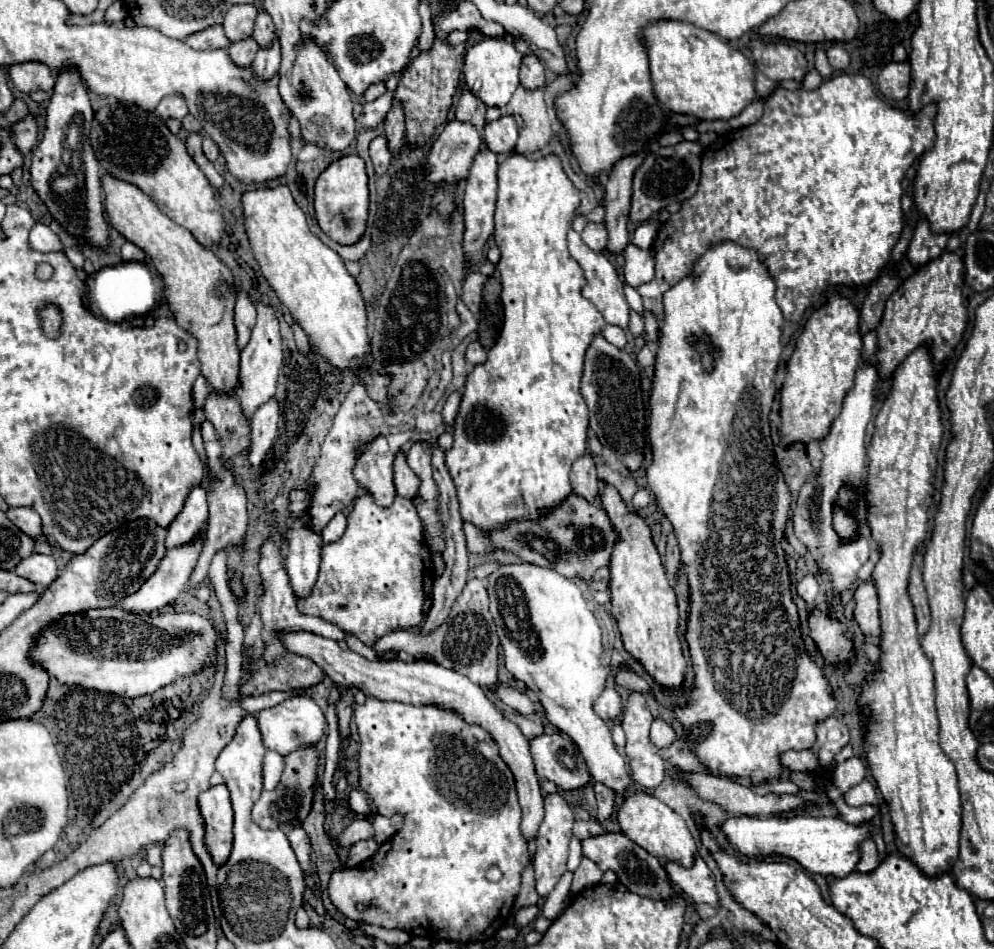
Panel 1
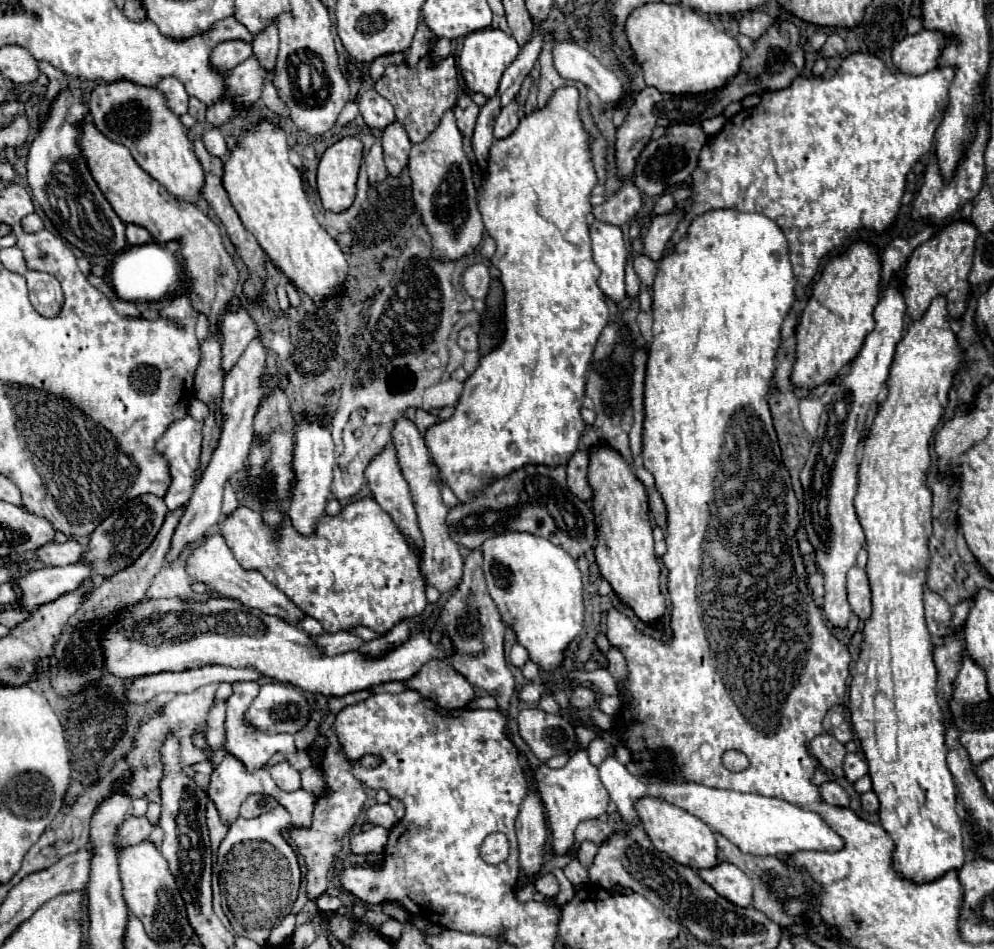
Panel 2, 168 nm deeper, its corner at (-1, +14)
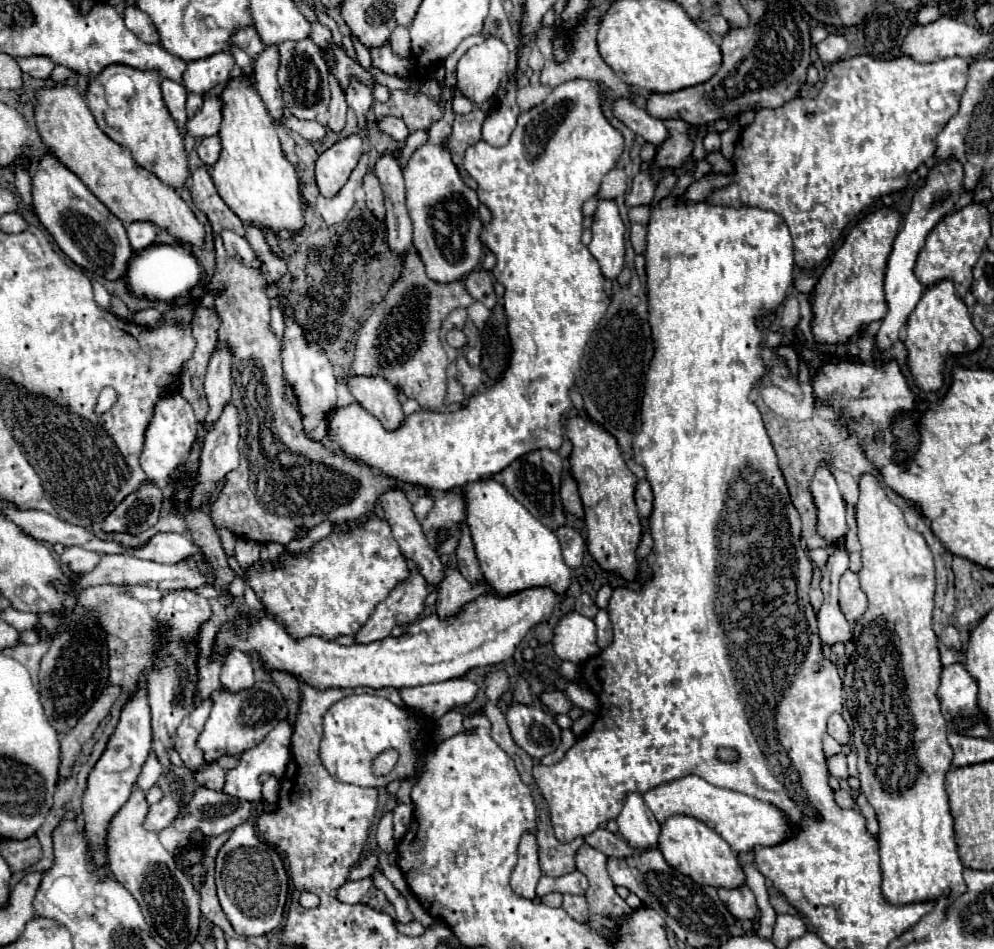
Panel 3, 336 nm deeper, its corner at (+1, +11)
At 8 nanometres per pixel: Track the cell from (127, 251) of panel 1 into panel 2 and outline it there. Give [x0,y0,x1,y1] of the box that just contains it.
[127,225,151,245]

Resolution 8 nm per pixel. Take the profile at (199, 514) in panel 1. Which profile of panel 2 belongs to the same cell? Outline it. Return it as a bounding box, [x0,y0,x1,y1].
[155,415,201,511]

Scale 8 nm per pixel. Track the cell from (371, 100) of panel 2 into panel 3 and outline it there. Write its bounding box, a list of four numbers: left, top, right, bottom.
[377,116,409,142]

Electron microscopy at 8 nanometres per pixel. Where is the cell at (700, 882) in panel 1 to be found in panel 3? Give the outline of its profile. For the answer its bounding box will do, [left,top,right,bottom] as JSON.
[717,886,757,920]

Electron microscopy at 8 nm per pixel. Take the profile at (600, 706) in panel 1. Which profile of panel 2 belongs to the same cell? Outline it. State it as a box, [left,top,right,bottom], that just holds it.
[569,687,597,709]

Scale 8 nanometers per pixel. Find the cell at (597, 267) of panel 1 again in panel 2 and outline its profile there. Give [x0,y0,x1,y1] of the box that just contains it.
[591,221,627,301]

